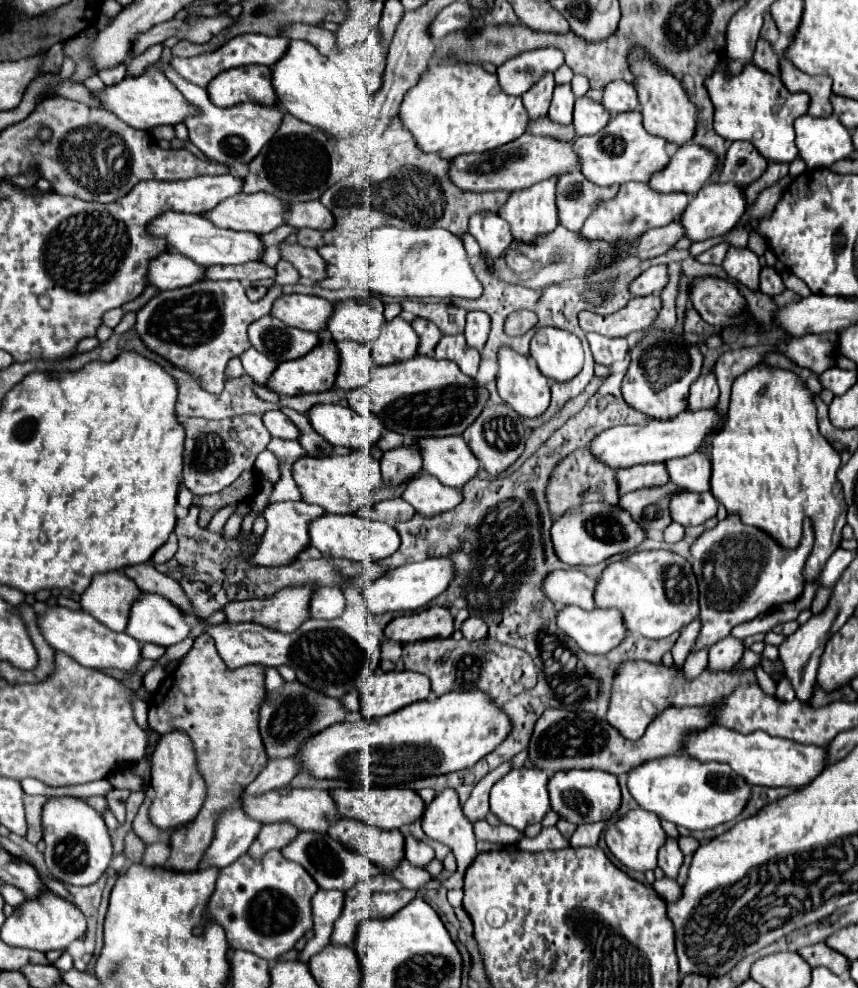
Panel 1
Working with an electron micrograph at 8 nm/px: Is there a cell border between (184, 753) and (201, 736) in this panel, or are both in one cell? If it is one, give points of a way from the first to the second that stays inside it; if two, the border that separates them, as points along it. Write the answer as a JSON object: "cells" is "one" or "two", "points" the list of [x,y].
{"cells":"two","points":[[164,735],[174,732],[174,730],[180,730],[180,732],[184,732],[184,734],[190,737],[196,755],[196,768],[201,776]]}

